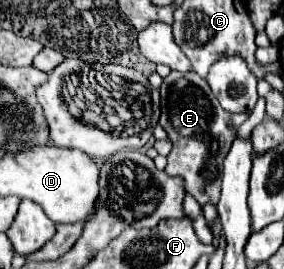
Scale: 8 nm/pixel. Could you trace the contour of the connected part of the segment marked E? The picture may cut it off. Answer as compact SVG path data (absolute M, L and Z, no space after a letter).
M169 73L161 85L161 127L169 135L173 149L165 171L185 179L185 189L201 203L217 203L221 195L221 165L227 157L239 125L249 115L227 113L197 73Z

